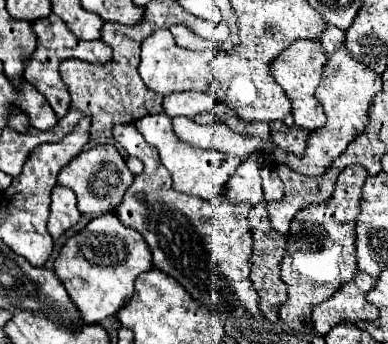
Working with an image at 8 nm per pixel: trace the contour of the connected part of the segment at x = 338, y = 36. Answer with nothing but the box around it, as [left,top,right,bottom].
[322,25,344,57]

